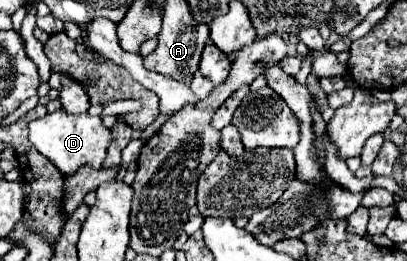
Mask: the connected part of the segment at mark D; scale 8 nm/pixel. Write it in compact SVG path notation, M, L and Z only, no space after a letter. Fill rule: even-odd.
M58 109L54 113L48 113L42 119L32 121L30 125L30 143L46 157L50 159L64 175L72 175L76 173L76 169L80 169L80 165L92 165L92 167L100 167L104 157L106 157L106 149L112 141L110 137L110 129L104 127L100 117L92 117L88 113L80 113L80 115L72 115L72 113L64 113L64 109Z

